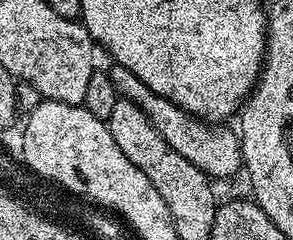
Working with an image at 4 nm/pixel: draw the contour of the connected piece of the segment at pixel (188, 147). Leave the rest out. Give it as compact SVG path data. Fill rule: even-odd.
M112 63L110 67L110 78L120 97L136 104L141 114L145 114L145 118L153 122L153 130L157 130L157 134L161 134L161 138L165 138L165 142L169 142L169 146L177 150L177 154L189 158L189 162L193 162L197 170L201 170L216 181L227 180L238 172L240 175L243 168L243 155L239 145L239 134L234 127L199 120L193 114L181 110L181 106L169 102L169 98L161 98L161 94L153 94L153 90L149 90L149 86L145 86L145 82L141 82L141 78L133 74L133 70L125 70L125 66L117 63Z

